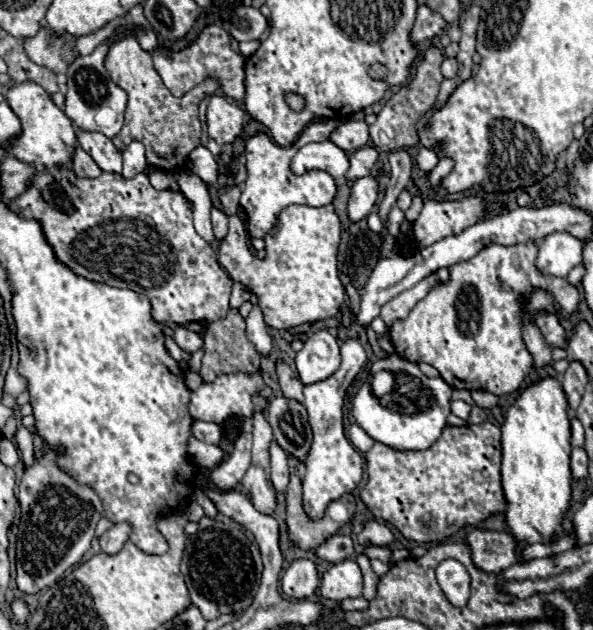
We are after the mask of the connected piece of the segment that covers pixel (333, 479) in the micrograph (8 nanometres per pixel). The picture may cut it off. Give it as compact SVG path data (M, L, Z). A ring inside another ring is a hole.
M348 338L342 342L342 364L340 368L326 380L314 382L304 386L304 406L308 410L308 420L314 432L314 444L312 452L306 460L306 476L304 476L304 512L310 520L320 520L324 516L326 506L332 500L338 500L346 492L354 492L358 484L362 482L362 456L356 452L356 448L348 442L344 436L342 426L342 404L344 394L350 386L350 382L356 378L360 368L366 364L366 352L358 338Z

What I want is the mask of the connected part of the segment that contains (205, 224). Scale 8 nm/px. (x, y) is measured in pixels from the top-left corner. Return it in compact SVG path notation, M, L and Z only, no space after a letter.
M180 170L174 172L176 182L180 184L184 196L188 200L192 200L194 204L194 228L196 232L206 240L206 242L216 242L214 234L212 234L212 224L210 224L210 196L208 190L204 186L204 182L190 170Z

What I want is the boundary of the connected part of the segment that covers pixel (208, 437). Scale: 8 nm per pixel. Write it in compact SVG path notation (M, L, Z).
M196 420L192 426L192 432L198 440L206 444L218 444L220 442L220 426L214 422L200 422Z

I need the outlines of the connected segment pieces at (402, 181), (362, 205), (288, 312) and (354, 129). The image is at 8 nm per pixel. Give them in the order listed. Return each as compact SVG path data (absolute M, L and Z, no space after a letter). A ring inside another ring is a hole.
M408 150L390 152L390 184L388 184L388 190L386 190L386 198L380 204L380 208L378 208L382 220L386 218L390 208L396 206L398 194L406 188L406 184L410 180L412 166L414 166L414 162L412 162L412 156L410 156Z
M366 176L366 178L352 182L348 218L352 222L360 222L362 218L366 218L374 210L376 198L378 198L378 182L374 176Z
M292 204L284 208L278 222L266 234L268 256L260 260L252 250L222 248L218 262L232 280L244 284L258 298L258 306L270 328L288 330L300 324L328 320L338 314L344 302L344 286L338 278L336 252L340 242L340 220L332 204L312 208ZM294 224L304 224L294 228Z
M344 120L336 132L332 132L330 140L340 146L344 152L352 154L358 148L364 148L370 140L368 136L368 124L366 122L356 122L356 120Z

